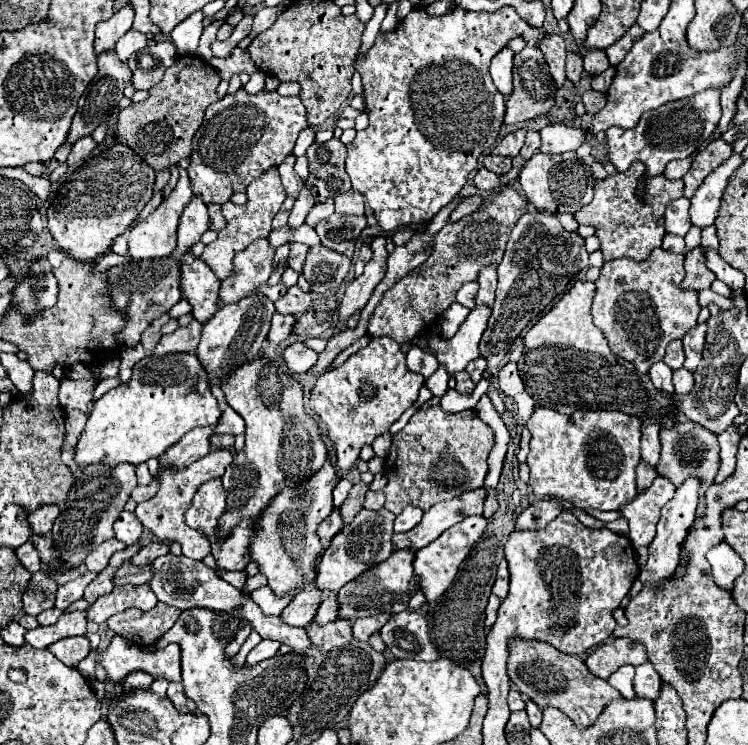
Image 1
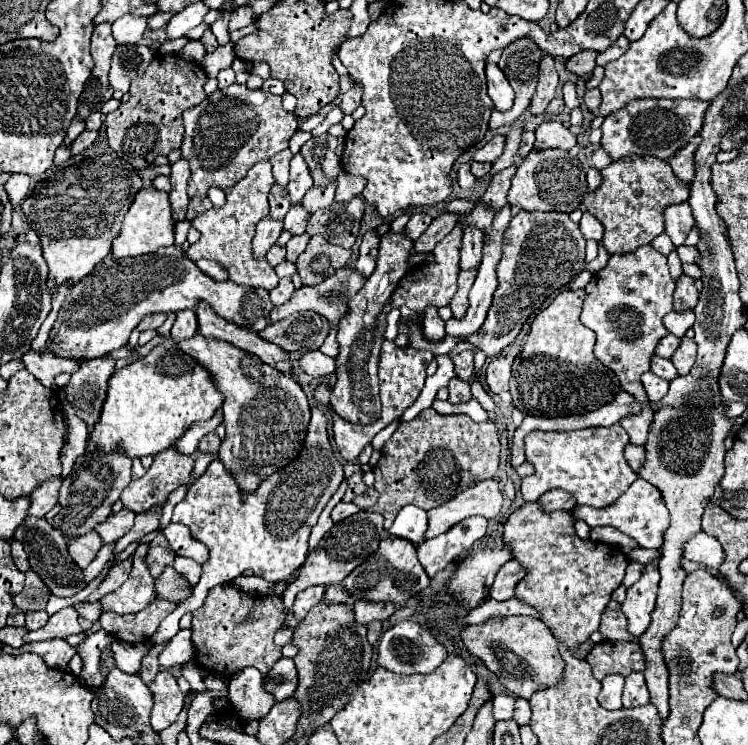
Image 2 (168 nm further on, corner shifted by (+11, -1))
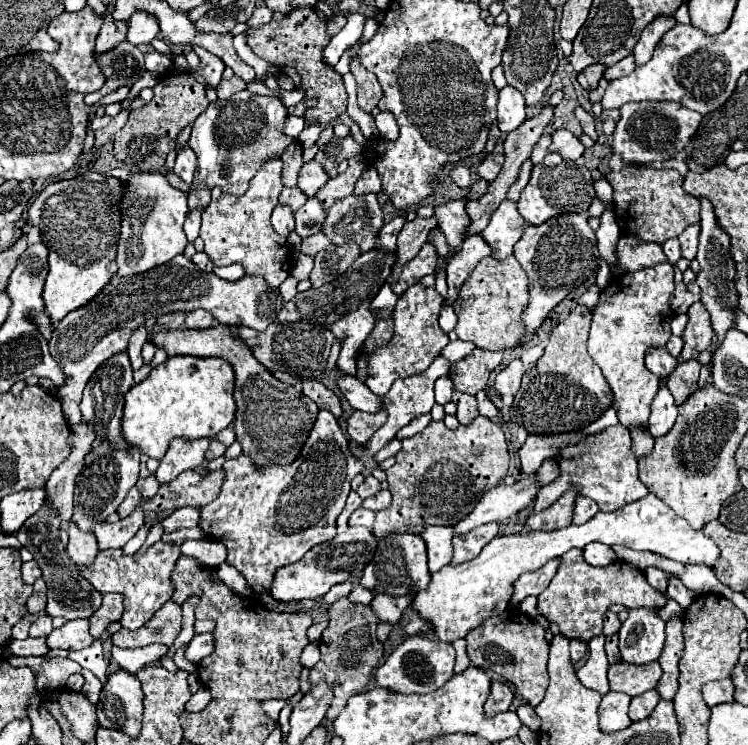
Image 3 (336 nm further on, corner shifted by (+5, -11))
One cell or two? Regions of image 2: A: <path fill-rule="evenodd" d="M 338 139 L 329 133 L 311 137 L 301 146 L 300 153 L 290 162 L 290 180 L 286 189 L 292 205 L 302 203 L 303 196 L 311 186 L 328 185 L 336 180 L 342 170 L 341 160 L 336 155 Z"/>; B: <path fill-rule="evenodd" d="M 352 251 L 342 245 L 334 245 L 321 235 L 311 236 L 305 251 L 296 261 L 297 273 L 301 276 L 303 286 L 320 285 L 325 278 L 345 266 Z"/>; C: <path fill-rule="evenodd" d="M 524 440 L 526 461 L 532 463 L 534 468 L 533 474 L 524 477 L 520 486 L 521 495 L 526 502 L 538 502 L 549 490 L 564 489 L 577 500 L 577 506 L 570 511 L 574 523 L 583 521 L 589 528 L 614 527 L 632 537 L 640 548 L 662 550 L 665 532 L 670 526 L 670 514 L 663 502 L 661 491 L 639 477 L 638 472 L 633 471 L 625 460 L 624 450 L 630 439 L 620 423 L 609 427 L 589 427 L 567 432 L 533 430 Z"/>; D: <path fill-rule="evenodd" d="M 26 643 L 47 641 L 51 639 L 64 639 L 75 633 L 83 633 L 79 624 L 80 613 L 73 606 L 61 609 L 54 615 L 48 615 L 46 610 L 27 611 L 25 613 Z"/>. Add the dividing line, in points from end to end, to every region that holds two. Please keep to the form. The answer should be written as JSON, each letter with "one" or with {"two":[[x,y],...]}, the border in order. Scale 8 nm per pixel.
{"A":{"two":[[300,153],[308,166],[314,183]]},"B":"one","C":{"two":[[639,477],[613,502],[606,506],[577,506]]},"D":{"two":[[49,615],[45,624],[37,629],[28,631]]}}

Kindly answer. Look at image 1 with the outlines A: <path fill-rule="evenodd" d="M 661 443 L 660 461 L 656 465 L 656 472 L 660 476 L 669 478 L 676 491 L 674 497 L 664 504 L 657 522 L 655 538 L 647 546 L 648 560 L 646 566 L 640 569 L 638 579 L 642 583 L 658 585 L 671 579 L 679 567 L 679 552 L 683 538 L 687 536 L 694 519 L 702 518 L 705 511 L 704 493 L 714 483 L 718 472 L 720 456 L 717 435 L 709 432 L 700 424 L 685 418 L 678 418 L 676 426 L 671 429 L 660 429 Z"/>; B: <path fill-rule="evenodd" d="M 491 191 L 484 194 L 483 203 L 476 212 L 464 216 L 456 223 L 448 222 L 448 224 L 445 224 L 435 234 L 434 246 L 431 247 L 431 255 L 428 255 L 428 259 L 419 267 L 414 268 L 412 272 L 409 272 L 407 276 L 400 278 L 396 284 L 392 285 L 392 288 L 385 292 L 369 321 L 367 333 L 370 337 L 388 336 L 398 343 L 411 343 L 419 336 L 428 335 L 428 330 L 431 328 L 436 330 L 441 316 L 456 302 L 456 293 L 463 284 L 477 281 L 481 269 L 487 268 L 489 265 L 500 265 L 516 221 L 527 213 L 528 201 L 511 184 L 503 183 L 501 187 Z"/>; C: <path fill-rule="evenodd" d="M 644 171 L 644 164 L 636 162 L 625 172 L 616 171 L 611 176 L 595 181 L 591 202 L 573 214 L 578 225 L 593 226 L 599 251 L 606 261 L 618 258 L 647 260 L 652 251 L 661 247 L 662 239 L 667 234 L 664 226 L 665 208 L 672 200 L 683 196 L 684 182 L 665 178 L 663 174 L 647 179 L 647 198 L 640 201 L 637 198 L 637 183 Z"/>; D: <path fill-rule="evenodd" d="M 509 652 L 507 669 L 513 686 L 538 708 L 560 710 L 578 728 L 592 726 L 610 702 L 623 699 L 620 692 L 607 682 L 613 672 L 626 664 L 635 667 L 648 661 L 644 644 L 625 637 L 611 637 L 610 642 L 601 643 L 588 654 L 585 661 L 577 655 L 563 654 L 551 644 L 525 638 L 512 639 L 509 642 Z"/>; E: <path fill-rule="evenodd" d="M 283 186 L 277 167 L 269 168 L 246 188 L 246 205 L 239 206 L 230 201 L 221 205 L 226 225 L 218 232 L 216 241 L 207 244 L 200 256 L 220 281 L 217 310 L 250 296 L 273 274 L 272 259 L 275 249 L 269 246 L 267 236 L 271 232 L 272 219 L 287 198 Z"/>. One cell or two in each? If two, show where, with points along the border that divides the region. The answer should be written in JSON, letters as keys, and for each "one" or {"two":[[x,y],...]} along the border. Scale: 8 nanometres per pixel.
{"A":{"two":[[676,487],[690,475],[694,475],[700,481],[698,502],[695,510],[697,518]]},"B":"one","C":"one","D":{"two":[[585,661],[585,665],[593,673],[606,680]]},"E":{"two":[[266,238],[257,239],[244,249],[241,249],[232,258],[230,274],[221,281]]}}

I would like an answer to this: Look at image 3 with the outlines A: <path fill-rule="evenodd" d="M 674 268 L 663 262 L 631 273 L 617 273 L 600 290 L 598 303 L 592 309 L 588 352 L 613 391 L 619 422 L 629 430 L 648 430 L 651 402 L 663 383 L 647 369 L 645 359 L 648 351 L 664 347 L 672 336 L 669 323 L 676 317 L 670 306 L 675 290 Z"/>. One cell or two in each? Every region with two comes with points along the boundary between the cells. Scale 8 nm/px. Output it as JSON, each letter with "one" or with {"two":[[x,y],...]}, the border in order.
{"A":"one"}

